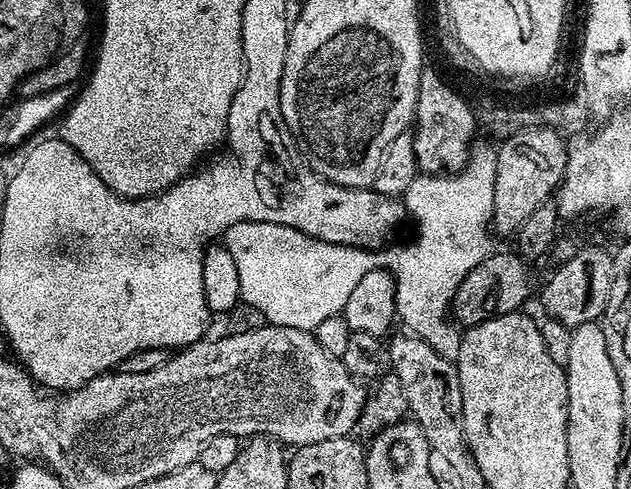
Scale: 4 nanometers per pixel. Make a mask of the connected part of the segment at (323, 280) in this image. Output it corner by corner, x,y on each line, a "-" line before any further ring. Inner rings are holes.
477,142
471,148
468,163
458,173
445,173
442,175
426,175
417,174
415,181
410,185
410,189
406,189
406,193
402,197
404,210
409,220
416,222
416,240
408,243
405,247
385,246
383,249
365,249
362,247
347,247
346,245
338,245
337,243
327,243
321,239
315,239
309,235
299,235
294,229
289,227
274,227
271,223
239,223
225,231
222,236
223,246
227,247
230,257
234,257
234,265
238,268
238,285
240,286
240,297
243,302
254,305
254,309
258,309
258,313
264,315
265,320
274,327
289,327
290,329
302,329
303,331
315,332
318,325
322,325
322,321
326,321
326,317
334,317
343,312
346,305
346,297
350,297
350,293
354,290
354,285
358,285
358,281
362,281
362,277
366,277
366,273
370,273
374,268
387,269
392,272
396,281
396,314
402,320
409,332
415,334
417,339
426,341
426,345
430,345
430,349
434,349
434,353
438,353
444,359
455,361
458,357
458,349
460,348
461,332
458,330
457,324
450,318
450,304
454,293
458,293
458,285
462,285
462,281
466,277
466,273
470,273
470,269
474,269
484,258
493,254
492,239
494,240
492,227
492,210
494,209
494,177
496,176
496,152
495,146
491,147
488,143
-
420,319
432,319
429,323
424,323
420,327

